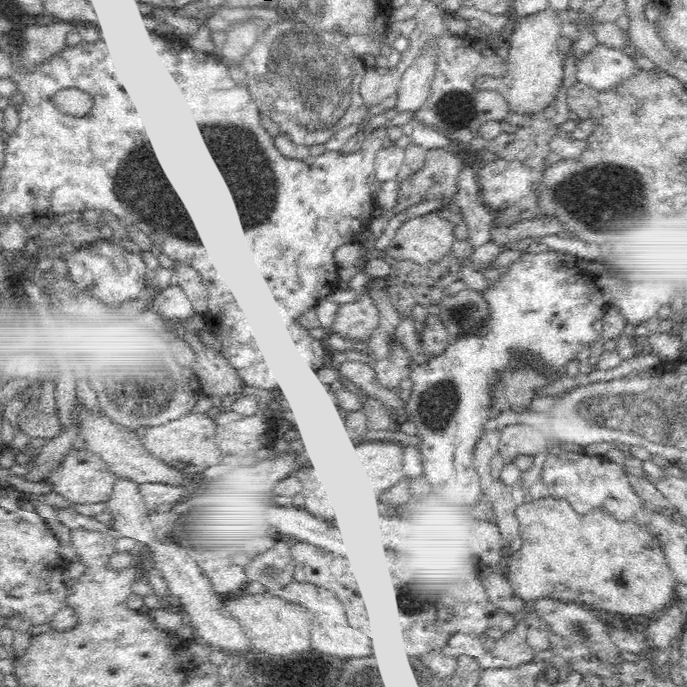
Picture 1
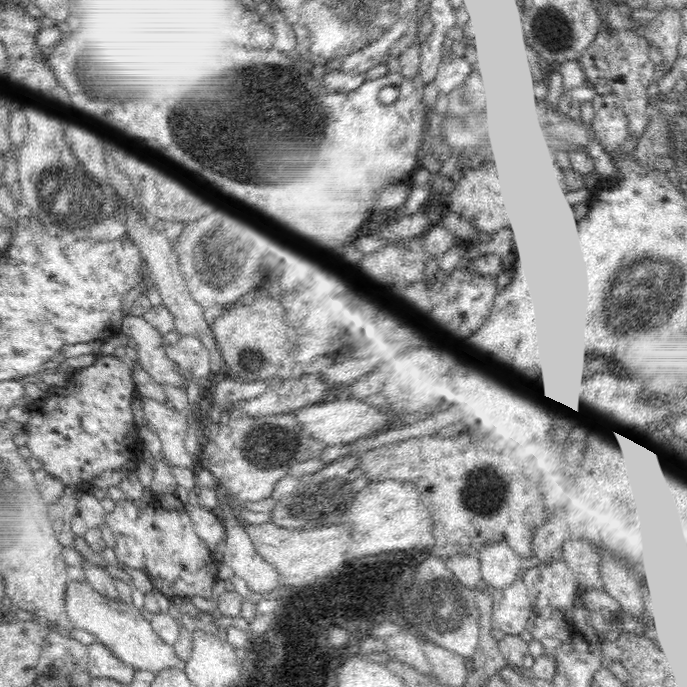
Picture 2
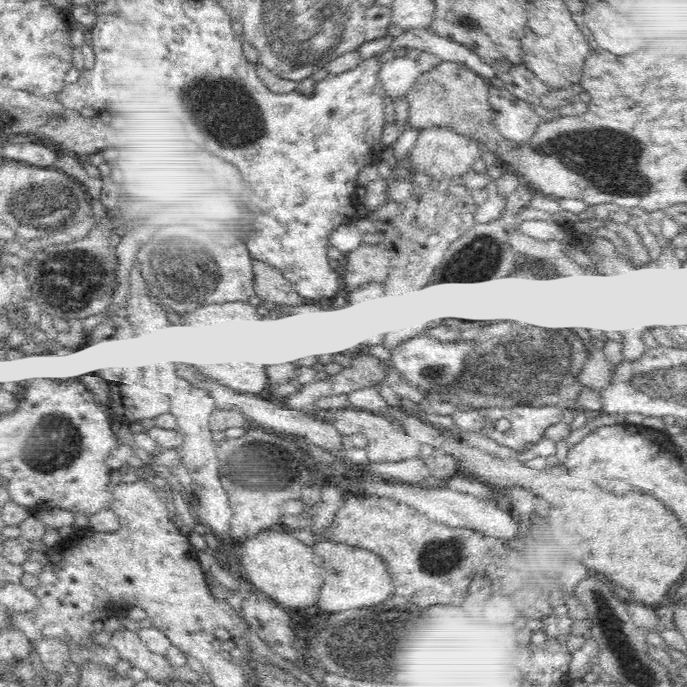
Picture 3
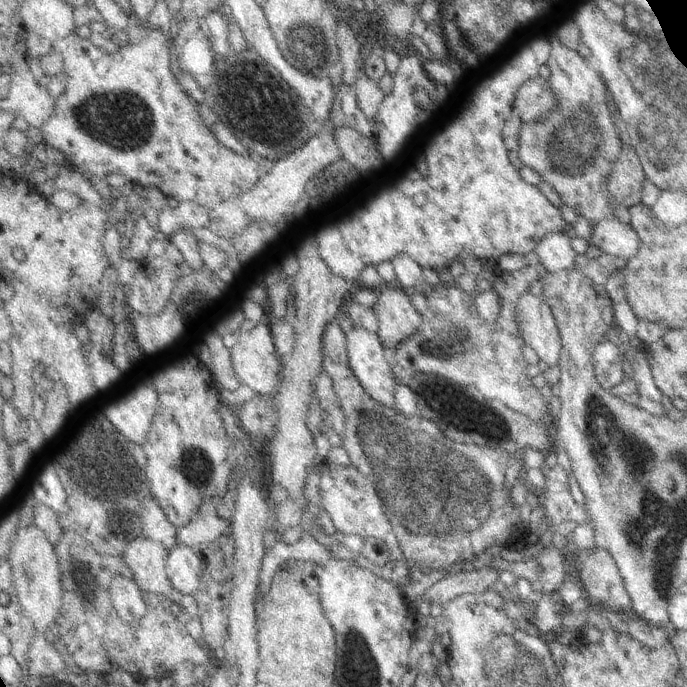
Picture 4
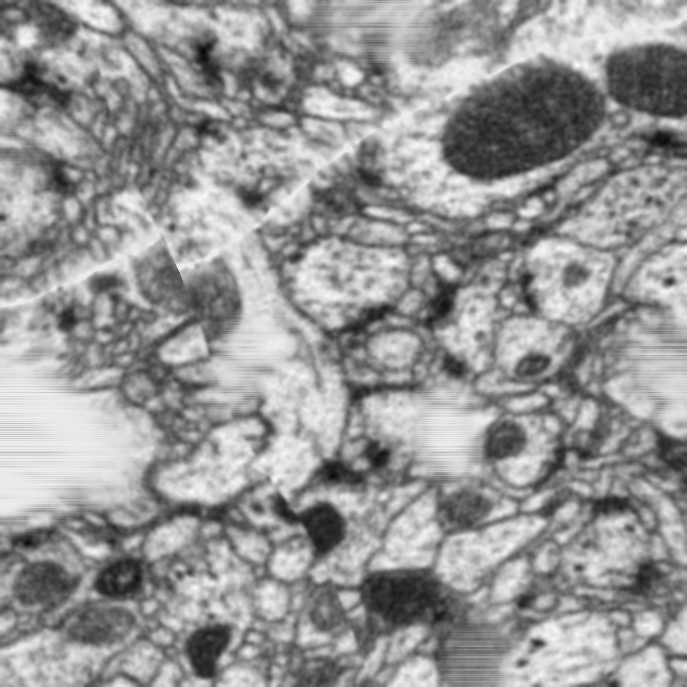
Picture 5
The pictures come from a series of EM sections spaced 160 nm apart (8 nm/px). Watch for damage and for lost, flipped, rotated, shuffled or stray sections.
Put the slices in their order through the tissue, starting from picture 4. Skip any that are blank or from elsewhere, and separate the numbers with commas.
4, 3, 1, 2, 5

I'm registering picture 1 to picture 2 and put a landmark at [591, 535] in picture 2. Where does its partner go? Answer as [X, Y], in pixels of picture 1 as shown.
[552, 592]

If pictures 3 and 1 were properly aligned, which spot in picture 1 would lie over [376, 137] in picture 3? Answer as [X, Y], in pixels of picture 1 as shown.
[360, 223]

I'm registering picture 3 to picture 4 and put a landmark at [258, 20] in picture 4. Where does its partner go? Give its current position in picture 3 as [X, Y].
[6, 237]

